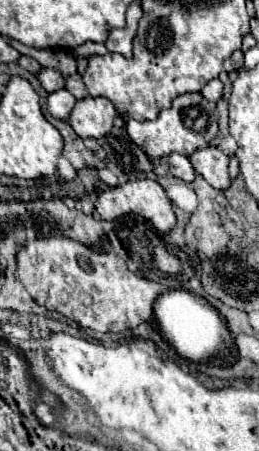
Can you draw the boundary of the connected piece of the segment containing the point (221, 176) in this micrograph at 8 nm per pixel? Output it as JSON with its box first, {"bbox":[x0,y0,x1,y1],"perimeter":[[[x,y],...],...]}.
{"bbox":[190,147,230,189],"perimeter":[[[206,147],[190,155],[190,163],[214,189],[228,189],[228,163],[230,159],[218,147]]]}

